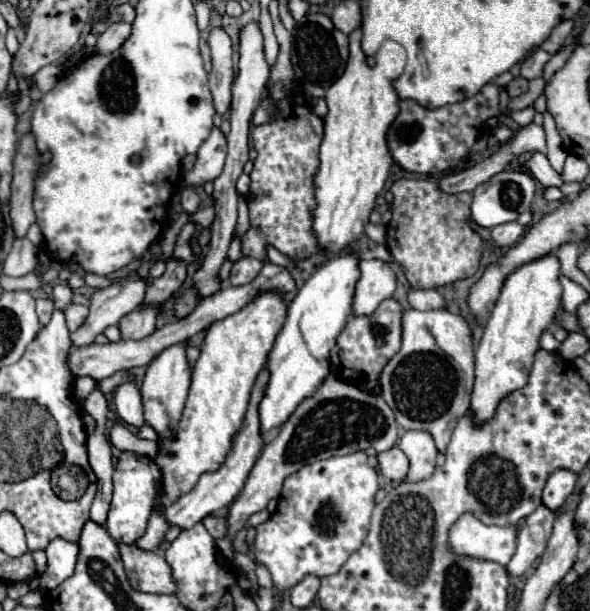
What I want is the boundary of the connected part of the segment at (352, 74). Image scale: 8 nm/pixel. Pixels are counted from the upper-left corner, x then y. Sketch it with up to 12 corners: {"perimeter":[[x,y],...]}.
{"perimeter":[[361,28],[325,96],[313,230],[349,248],[393,166],[405,50]]}

